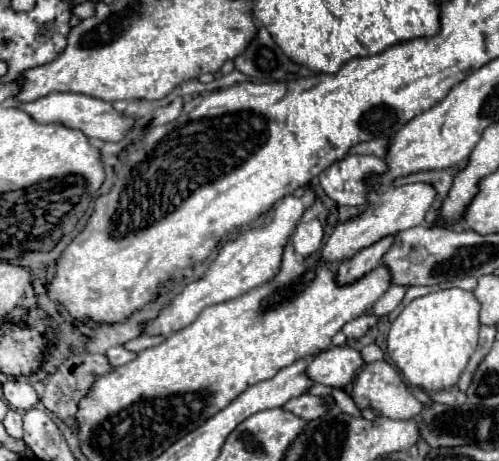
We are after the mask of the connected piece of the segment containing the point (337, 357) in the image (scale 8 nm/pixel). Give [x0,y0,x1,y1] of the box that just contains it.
[306,346,364,388]

